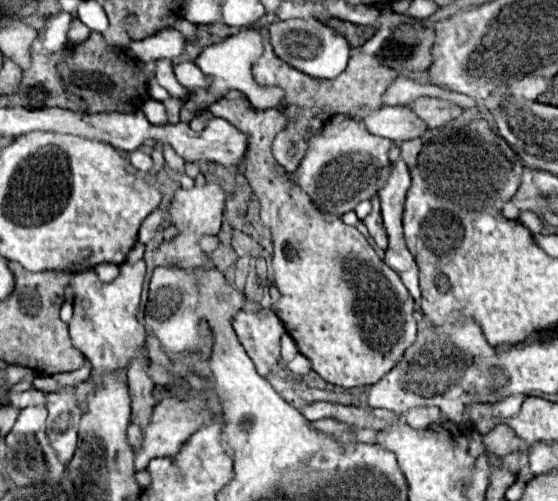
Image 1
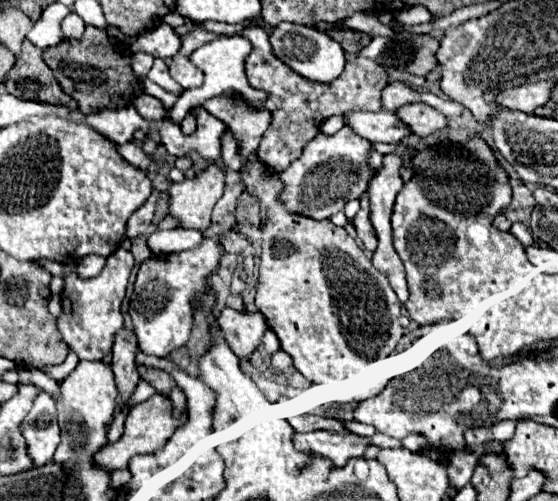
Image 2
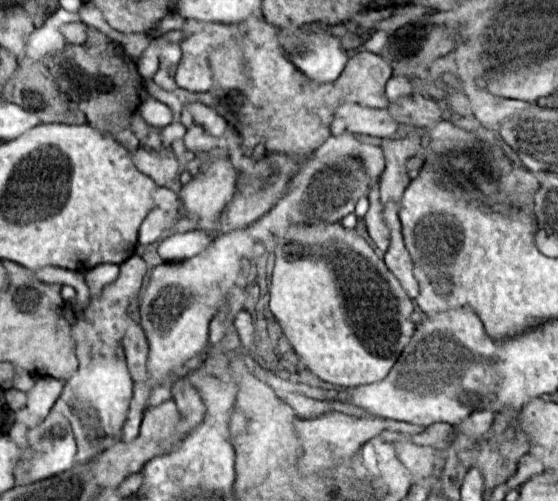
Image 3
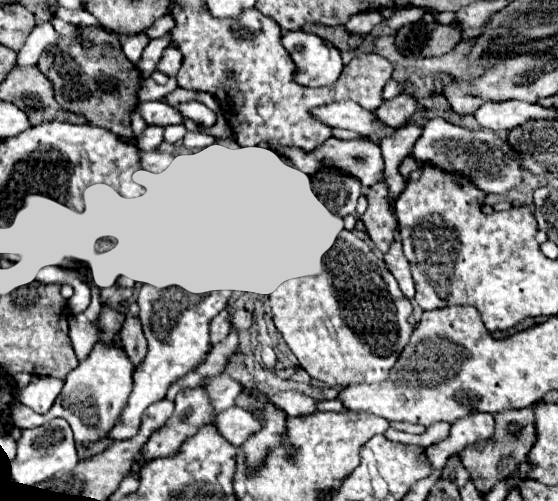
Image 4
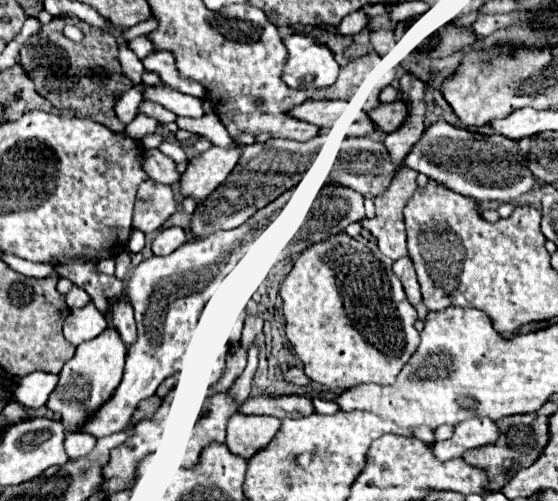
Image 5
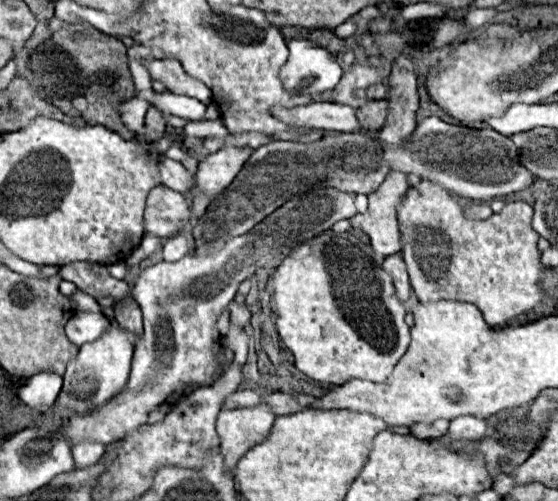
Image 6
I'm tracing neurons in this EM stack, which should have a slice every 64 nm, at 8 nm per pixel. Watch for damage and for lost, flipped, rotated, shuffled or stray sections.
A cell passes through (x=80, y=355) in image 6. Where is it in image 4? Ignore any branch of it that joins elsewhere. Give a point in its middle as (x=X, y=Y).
(x=95, y=394)

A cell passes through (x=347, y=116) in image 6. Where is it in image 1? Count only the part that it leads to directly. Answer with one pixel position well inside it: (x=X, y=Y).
(x=398, y=123)

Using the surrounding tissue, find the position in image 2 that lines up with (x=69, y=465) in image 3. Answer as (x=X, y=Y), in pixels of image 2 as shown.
(x=51, y=458)

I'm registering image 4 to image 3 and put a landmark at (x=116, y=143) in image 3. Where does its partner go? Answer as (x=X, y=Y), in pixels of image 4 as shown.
(x=116, y=143)

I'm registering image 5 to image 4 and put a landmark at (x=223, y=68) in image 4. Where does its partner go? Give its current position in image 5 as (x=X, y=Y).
(x=218, y=65)

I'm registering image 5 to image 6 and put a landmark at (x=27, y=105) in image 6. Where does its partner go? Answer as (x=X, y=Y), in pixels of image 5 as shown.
(x=15, y=98)

